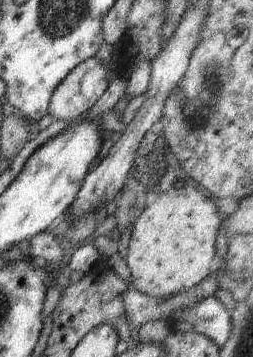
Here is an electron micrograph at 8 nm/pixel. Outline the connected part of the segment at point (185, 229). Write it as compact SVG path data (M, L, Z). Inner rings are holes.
M173 186L158 194L132 227L125 257L131 273L131 288L150 297L167 298L203 282L217 263L215 240L222 219L217 202L202 189Z

